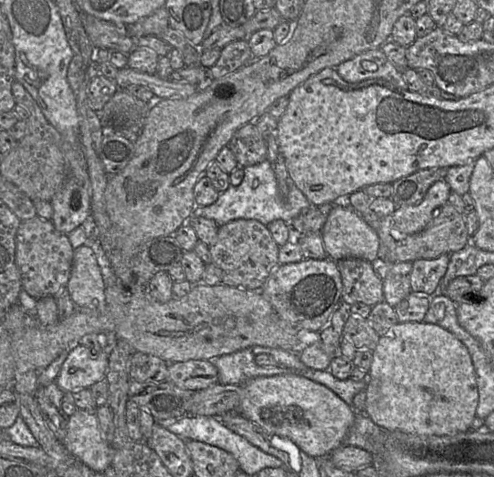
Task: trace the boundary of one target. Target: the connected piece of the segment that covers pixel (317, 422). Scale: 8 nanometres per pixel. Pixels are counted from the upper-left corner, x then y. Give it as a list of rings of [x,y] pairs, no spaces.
[[[298,373],[270,377],[256,377],[242,385],[238,411],[250,421],[259,425],[268,435],[290,439],[300,450],[317,460],[329,455],[344,444],[355,419],[355,411],[326,386],[314,382]]]

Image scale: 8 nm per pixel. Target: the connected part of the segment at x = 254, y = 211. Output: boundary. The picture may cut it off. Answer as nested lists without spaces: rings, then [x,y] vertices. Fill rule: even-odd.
[[[265,160],[253,166],[244,167],[244,178],[238,186],[230,185],[226,191],[220,193],[217,201],[212,205],[195,207],[189,220],[194,217],[204,217],[214,220],[221,227],[233,220],[253,219],[267,226],[272,221],[279,219],[290,223],[311,206],[311,203],[297,187],[291,187],[287,197],[282,197],[273,165]]]

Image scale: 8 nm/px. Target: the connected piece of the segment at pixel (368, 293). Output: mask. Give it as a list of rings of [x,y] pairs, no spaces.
[[[345,258],[337,262],[342,279],[342,301],[349,305],[360,302],[374,306],[384,301],[383,280],[372,264],[361,258]]]

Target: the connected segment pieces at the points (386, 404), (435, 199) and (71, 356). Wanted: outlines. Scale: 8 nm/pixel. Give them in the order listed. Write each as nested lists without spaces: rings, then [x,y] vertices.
[[[397,322],[388,332],[379,338],[378,344],[372,351],[373,360],[368,371],[365,414],[379,427],[387,432],[401,431],[408,434],[423,436],[454,436],[471,429],[471,424],[476,417],[476,408],[478,405],[478,388],[476,374],[471,355],[467,347],[452,333],[439,325],[425,322]]]
[[[442,179],[431,185],[417,205],[398,206],[392,214],[385,217],[376,214],[362,217],[376,231],[380,245],[390,248],[395,241],[422,231],[435,213],[448,202],[450,192],[449,184]]]
[[[78,345],[69,351],[56,379],[60,389],[73,393],[82,388],[90,388],[102,379],[106,379],[109,355],[105,352],[92,351]]]

